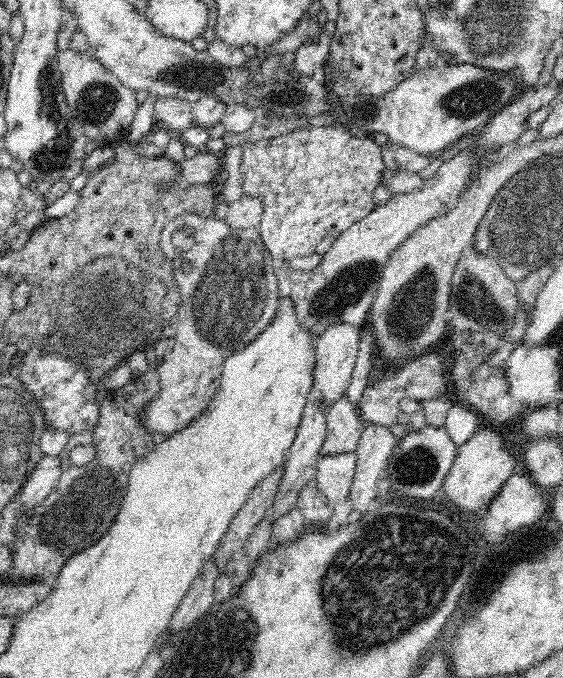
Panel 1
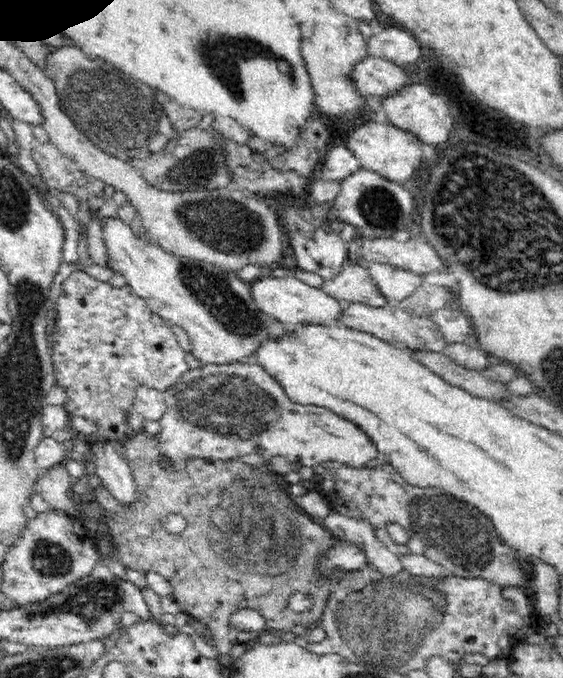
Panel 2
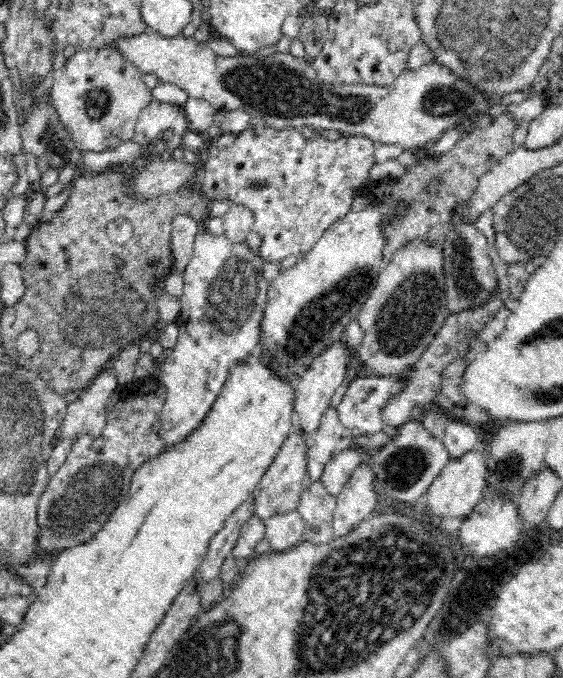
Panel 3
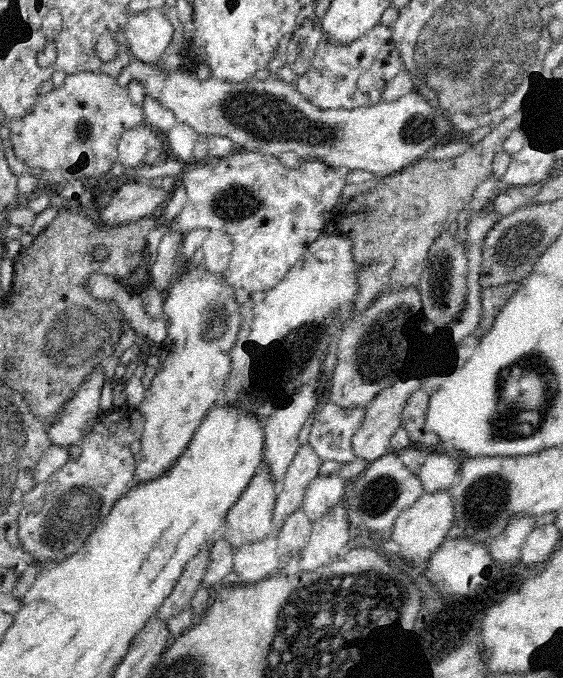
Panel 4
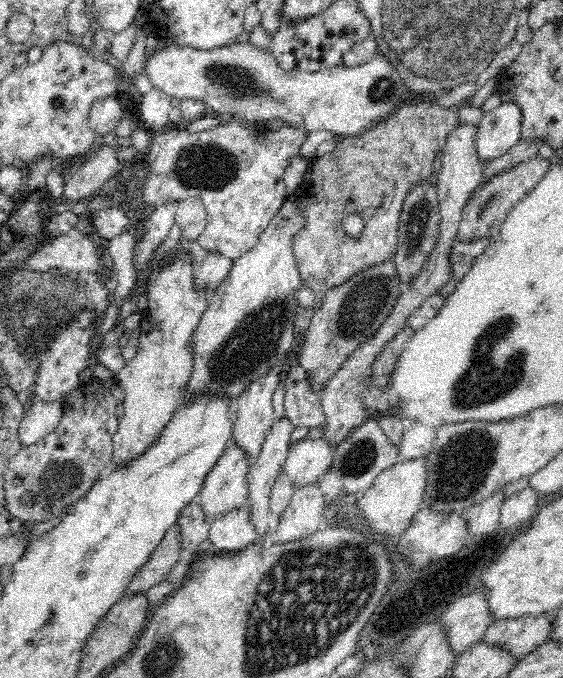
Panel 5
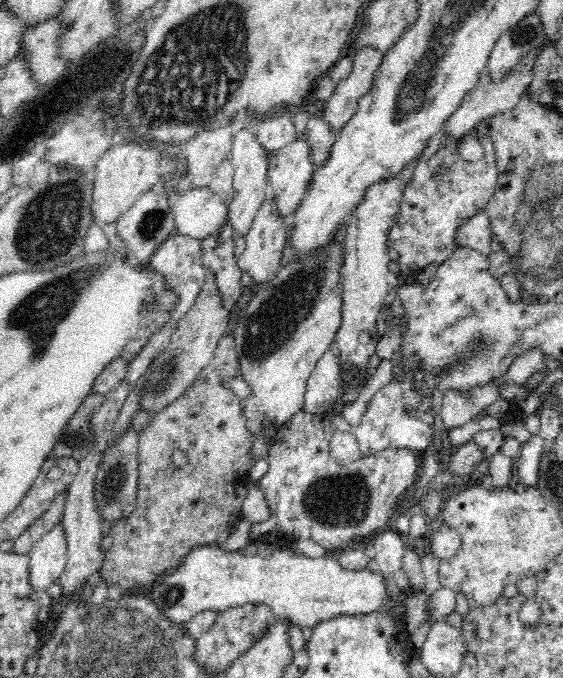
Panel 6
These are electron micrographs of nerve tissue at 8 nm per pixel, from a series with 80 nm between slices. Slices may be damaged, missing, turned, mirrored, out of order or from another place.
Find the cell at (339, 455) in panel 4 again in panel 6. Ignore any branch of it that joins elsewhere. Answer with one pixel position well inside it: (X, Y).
(222, 260)

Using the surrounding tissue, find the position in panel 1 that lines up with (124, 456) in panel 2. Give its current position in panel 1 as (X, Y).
(192, 187)

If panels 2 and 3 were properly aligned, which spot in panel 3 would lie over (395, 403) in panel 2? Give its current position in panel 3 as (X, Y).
(215, 462)

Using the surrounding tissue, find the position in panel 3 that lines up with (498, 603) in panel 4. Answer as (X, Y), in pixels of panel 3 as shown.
(521, 573)

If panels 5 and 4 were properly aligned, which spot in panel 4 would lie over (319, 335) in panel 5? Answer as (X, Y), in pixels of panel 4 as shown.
(340, 371)

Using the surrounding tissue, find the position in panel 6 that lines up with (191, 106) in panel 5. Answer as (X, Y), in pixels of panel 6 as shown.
(354, 557)

